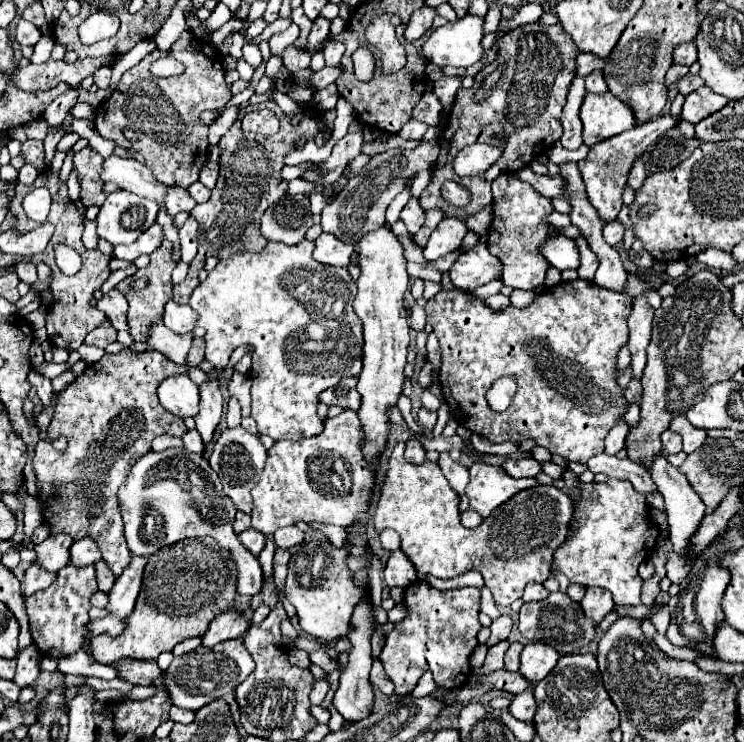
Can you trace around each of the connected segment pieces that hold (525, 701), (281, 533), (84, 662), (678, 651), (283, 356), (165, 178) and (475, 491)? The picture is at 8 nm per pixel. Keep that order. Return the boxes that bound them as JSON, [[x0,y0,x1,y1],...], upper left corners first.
[[509,688,537,722],[275,526,303,548],[59,650,119,680],[653,636,701,660],[189,240,363,440],[95,30,231,188],[465,462,537,518]]

